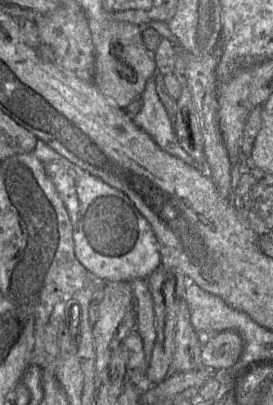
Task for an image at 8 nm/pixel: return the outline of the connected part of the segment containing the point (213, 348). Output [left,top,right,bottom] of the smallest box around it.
[202,330,243,370]

